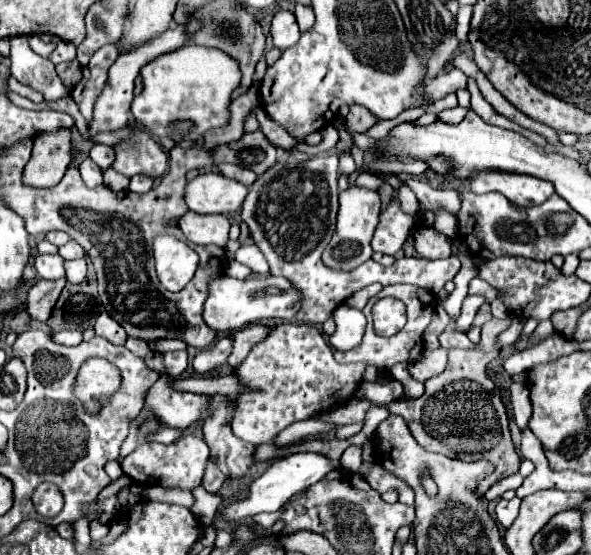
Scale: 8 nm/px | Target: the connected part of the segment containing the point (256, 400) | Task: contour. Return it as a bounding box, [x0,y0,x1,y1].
[232,322,366,444]

